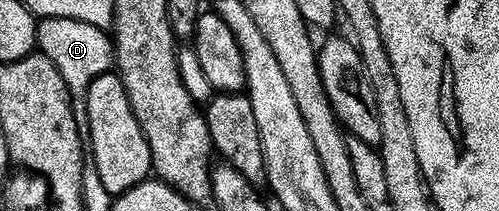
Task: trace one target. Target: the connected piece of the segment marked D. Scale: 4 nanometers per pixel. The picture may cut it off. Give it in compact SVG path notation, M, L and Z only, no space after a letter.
M43 17L35 25L35 42L38 50L45 57L49 57L53 65L57 65L71 98L73 117L80 129L86 128L89 121L87 112L89 85L93 85L98 75L108 74L115 61L112 36L97 25L87 24L73 17Z

